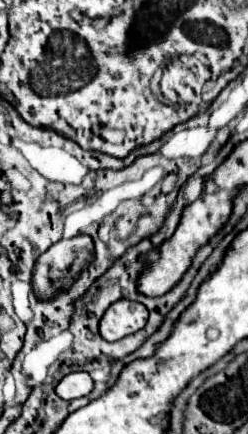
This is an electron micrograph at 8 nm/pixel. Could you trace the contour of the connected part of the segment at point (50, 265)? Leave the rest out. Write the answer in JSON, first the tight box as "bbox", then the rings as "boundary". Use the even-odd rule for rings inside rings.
{"bbox":[33,235,95,299],"boundary":[[[77,235],[73,239],[61,239],[53,247],[49,247],[35,265],[33,271],[33,291],[39,299],[53,299],[61,291],[69,291],[71,285],[79,279],[79,275],[93,263],[95,259],[95,243],[89,235]]]}

